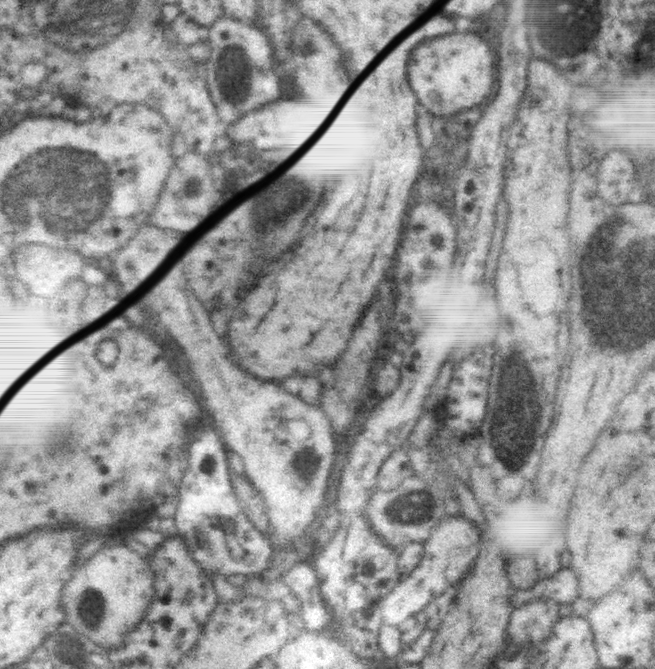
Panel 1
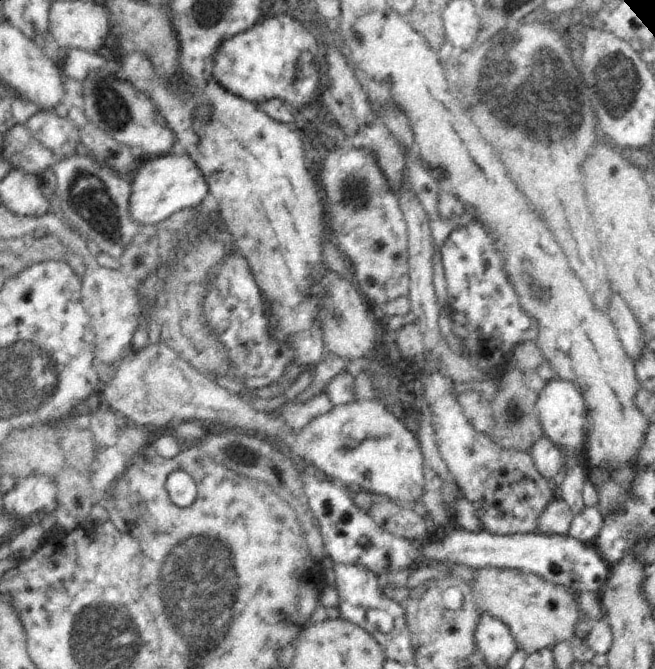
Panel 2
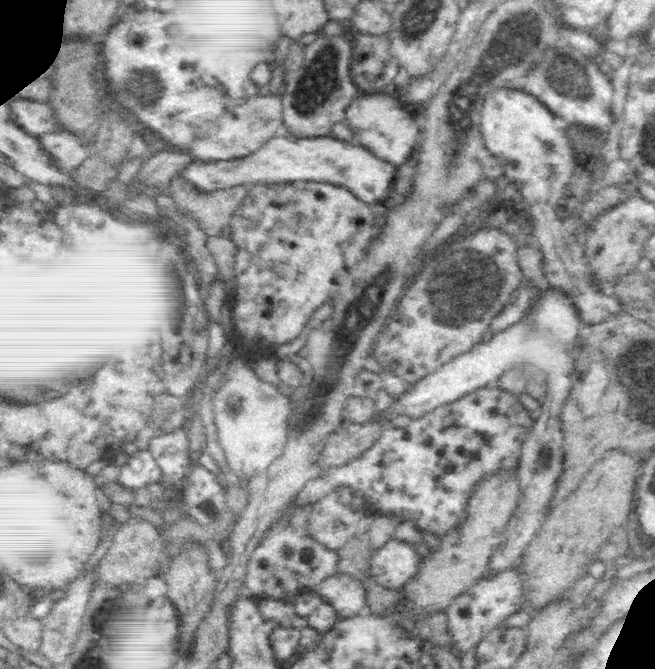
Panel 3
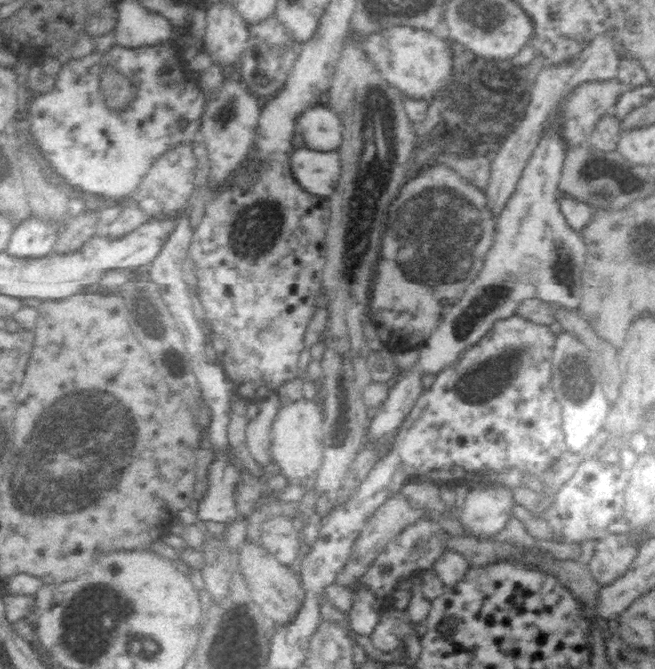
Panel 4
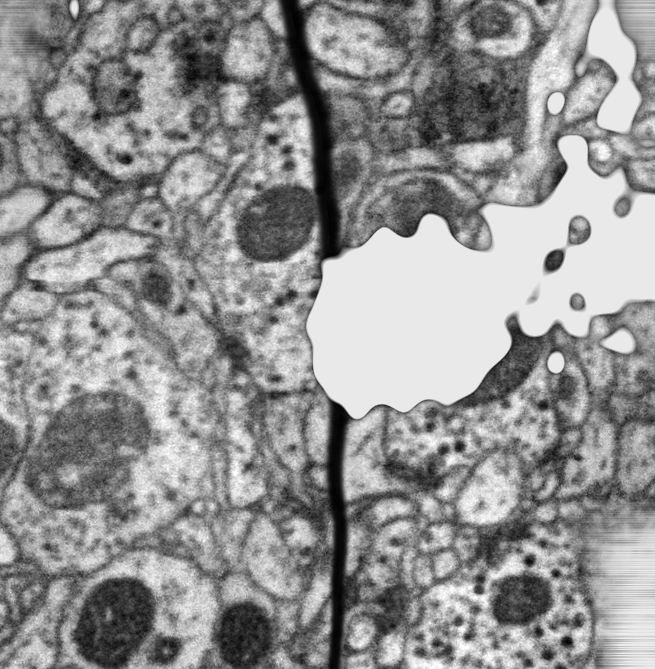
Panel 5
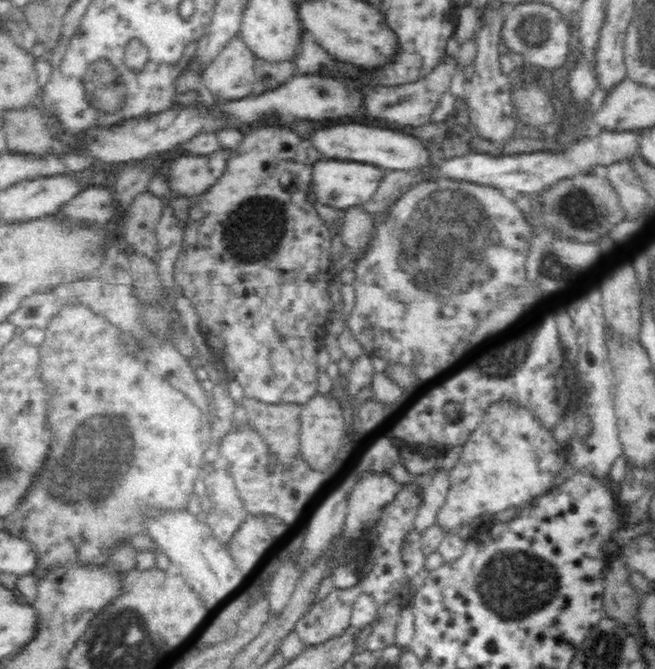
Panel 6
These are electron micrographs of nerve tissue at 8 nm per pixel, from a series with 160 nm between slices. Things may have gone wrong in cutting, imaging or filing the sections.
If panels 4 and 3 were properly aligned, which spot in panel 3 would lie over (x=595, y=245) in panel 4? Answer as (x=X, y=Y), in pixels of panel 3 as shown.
(x=609, y=350)

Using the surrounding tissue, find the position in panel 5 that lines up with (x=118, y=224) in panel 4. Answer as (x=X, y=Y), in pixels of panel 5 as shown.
(x=130, y=223)

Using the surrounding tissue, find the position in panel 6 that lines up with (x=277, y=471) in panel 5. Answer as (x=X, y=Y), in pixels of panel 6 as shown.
(x=270, y=490)

